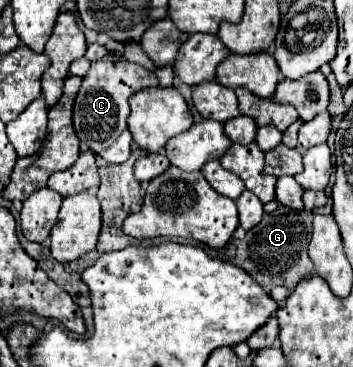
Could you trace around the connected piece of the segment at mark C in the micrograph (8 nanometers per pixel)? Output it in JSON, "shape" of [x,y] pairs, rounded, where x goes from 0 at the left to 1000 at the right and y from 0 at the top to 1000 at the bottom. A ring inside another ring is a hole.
{"shape":[[[303,147],[280,169],[258,169],[252,196],[235,213],[235,229],[218,251],[207,289],[207,349],[229,387],[241,387],[269,420],[314,447],[343,447],[371,420],[371,360],[360,349],[365,322],[365,262],[382,251],[445,234],[433,196],[354,163],[337,147]]]}

